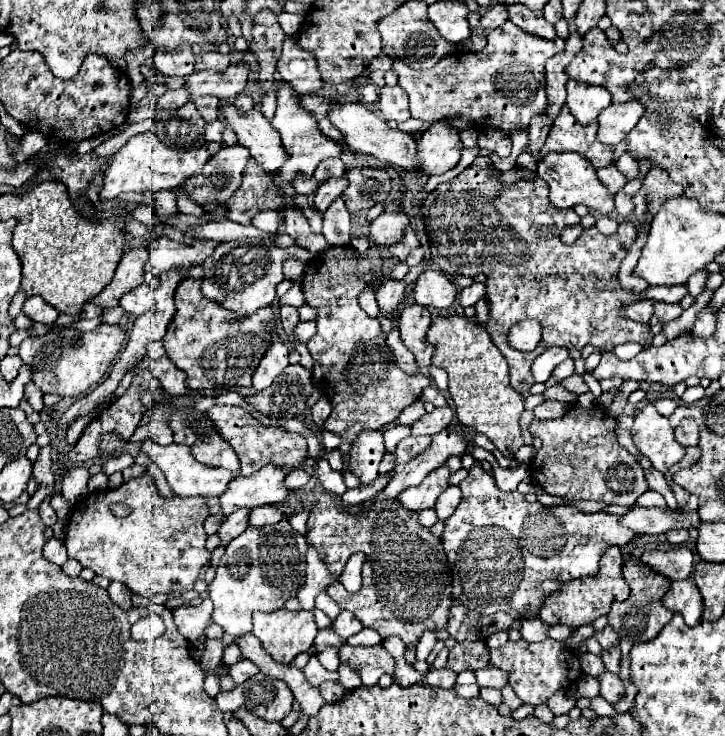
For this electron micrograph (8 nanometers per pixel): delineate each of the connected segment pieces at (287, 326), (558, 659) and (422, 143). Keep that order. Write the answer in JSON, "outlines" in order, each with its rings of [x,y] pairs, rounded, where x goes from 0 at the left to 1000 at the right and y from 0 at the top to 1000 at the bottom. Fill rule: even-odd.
{"outlines":[[[[400,414],[386,417],[386,436],[393,452],[397,455],[397,462],[407,469],[410,462],[404,450],[412,438],[411,420]]],[[[723,868],[717,871],[701,871],[690,882],[676,882],[676,901],[681,906],[695,909],[703,917],[703,931],[709,942],[731,958],[753,955],[767,939],[786,931],[783,925],[783,890],[778,876],[764,868],[753,868],[748,874],[728,874]]],[[[601,164],[612,175],[593,175],[577,189],[577,216],[585,224],[585,238],[607,238],[629,227],[637,208],[637,192],[632,175],[615,164]]]]}

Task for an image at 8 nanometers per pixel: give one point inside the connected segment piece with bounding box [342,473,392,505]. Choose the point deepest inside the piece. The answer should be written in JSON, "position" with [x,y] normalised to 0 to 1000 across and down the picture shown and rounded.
{"position":[499,670]}

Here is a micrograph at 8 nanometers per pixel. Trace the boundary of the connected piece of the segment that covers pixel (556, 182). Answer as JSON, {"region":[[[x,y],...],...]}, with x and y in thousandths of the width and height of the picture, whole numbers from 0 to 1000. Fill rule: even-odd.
{"region":[[[756,208],[742,221],[739,235],[742,235],[745,243],[750,243],[756,249],[759,273],[767,281],[789,284],[797,276],[803,276],[814,287],[828,289],[828,292],[839,292],[839,289],[847,287],[847,265],[833,254],[833,249],[828,249],[828,243],[822,243],[822,230],[803,211],[794,211],[794,208]]]}

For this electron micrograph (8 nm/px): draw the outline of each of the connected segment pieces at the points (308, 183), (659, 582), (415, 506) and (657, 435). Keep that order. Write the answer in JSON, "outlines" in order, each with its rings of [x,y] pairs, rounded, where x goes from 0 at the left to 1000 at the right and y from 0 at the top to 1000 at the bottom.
{"outlines":[[[[425,240],[425,243],[408,243],[408,249],[403,249],[403,254],[406,254],[408,262],[414,262],[414,265],[430,265],[430,262],[436,262],[439,249],[436,249],[433,240]]],[[[866,762],[858,773],[858,781],[863,792],[869,795],[869,814],[858,819],[844,819],[844,827],[839,833],[839,849],[847,852],[855,860],[858,871],[872,871],[872,874],[888,874],[902,868],[913,852],[927,841],[927,830],[921,830],[913,822],[913,811],[924,798],[924,787],[899,776],[894,768],[883,762]]],[[[610,629],[607,635],[601,635],[599,640],[593,640],[585,654],[574,662],[563,662],[557,664],[549,678],[554,686],[560,686],[560,692],[566,694],[582,694],[582,692],[593,692],[599,689],[601,678],[607,675],[607,670],[618,662],[618,632]]],[[[894,548],[877,567],[872,577],[872,599],[880,613],[899,626],[899,632],[919,643],[930,629],[935,629],[946,610],[932,602],[930,583],[919,567],[913,567],[899,548]]]]}

